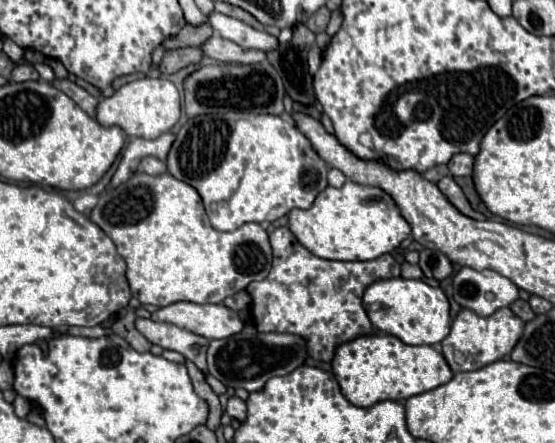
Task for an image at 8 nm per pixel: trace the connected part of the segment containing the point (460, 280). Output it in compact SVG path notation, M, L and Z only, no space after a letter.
M462 268L456 276L454 276L454 300L462 306L462 308L470 308L480 316L490 316L494 314L498 308L506 308L512 302L518 300L518 288L504 276L500 276L494 270L474 270L474 268Z

